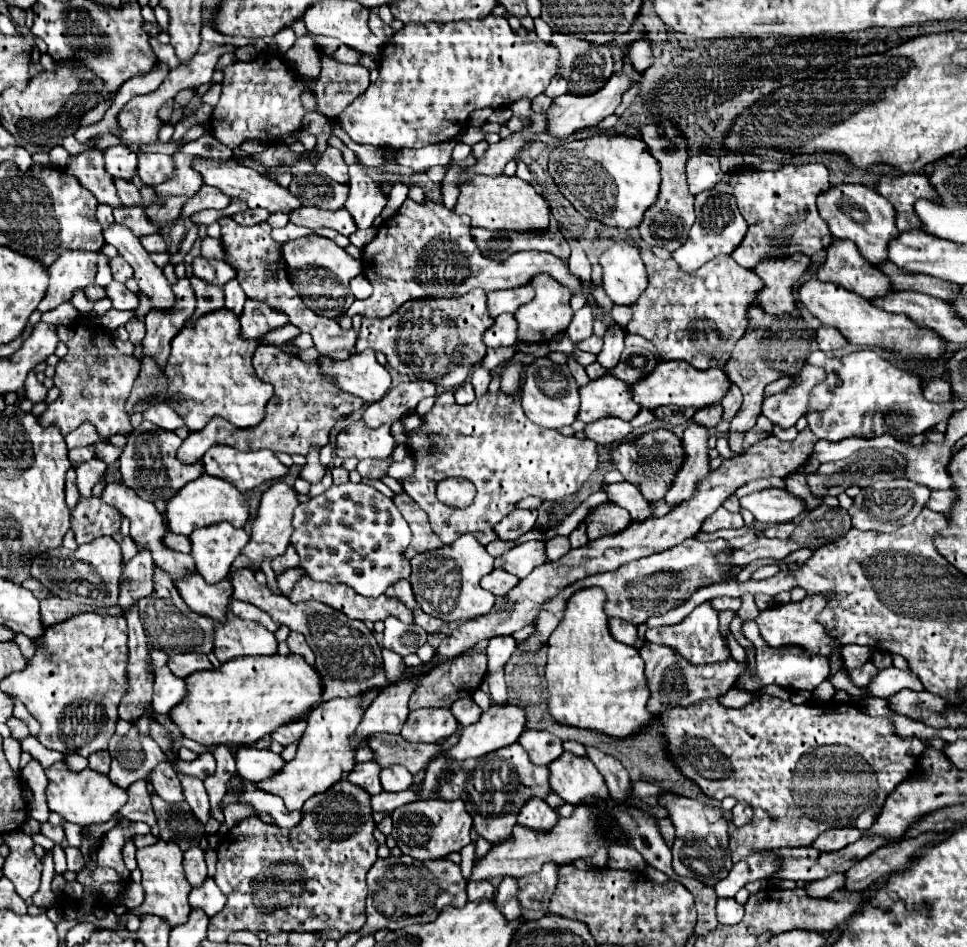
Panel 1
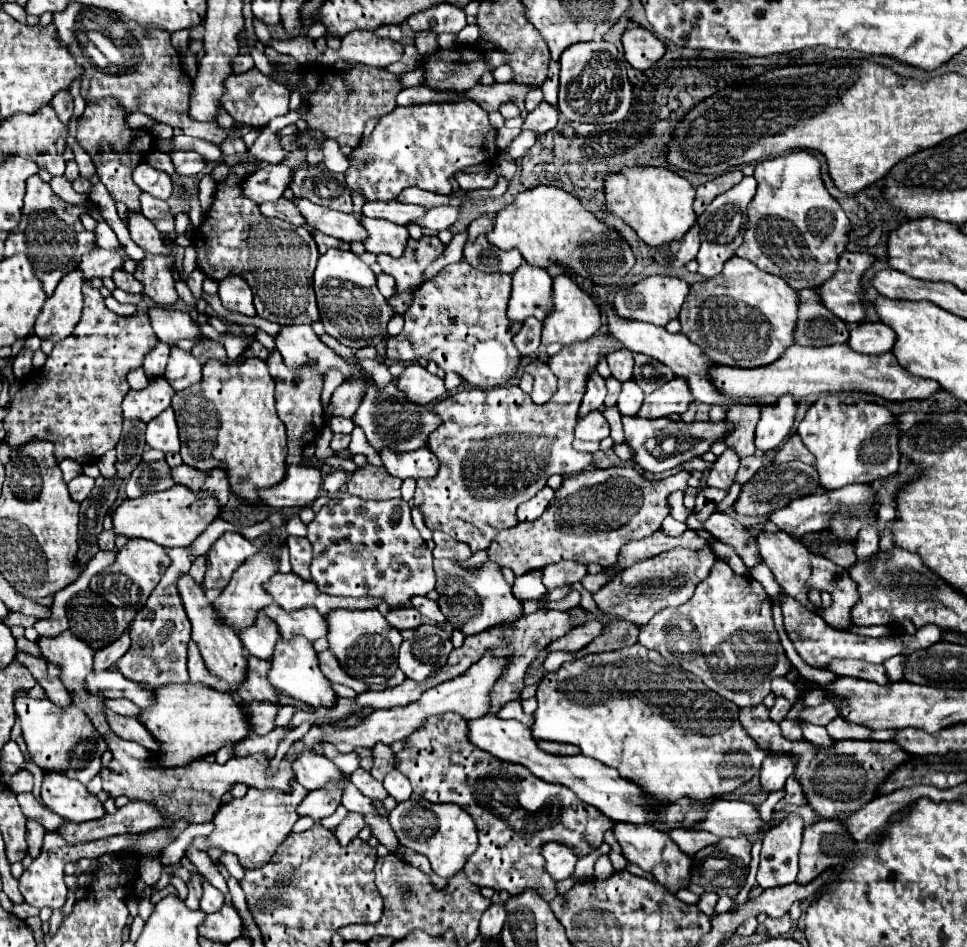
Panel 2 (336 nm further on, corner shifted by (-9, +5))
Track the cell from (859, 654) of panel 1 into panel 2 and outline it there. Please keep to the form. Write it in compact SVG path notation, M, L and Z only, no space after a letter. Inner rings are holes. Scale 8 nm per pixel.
M897 655L897 657L891 657L883 663L885 669L887 669L887 675L893 677L893 681L903 681L905 679L905 661L907 661L905 657Z

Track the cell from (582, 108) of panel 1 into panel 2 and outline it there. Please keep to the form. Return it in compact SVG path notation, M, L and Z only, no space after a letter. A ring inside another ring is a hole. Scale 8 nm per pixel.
M435 207L435 209L427 211L425 217L411 221L411 223L419 225L431 233L439 233L443 229L449 229L455 223L457 215L459 215L459 207Z

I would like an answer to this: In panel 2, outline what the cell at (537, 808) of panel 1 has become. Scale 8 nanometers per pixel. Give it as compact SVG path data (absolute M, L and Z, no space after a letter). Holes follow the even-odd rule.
M547 843L543 847L543 857L545 857L545 869L553 877L553 881L563 881L573 875L577 857L569 847L559 843Z

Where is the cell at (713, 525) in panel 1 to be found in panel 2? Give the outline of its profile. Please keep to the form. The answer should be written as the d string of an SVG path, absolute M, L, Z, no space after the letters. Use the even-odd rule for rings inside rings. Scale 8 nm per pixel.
M777 531L777 533L759 533L759 551L763 555L763 561L773 571L777 583L781 585L781 589L789 597L793 597L795 601L799 601L809 611L819 613L829 627L849 629L849 627L855 625L851 621L851 605L855 605L855 601L859 601L859 591L855 589L855 581L851 581L847 569L835 565L833 561L827 561L825 557L819 557L819 555L807 551L805 545L799 539L793 539L791 535L781 533L781 531ZM811 589L829 591L831 599L833 599L831 605L827 609L813 605L809 601L809 591Z

